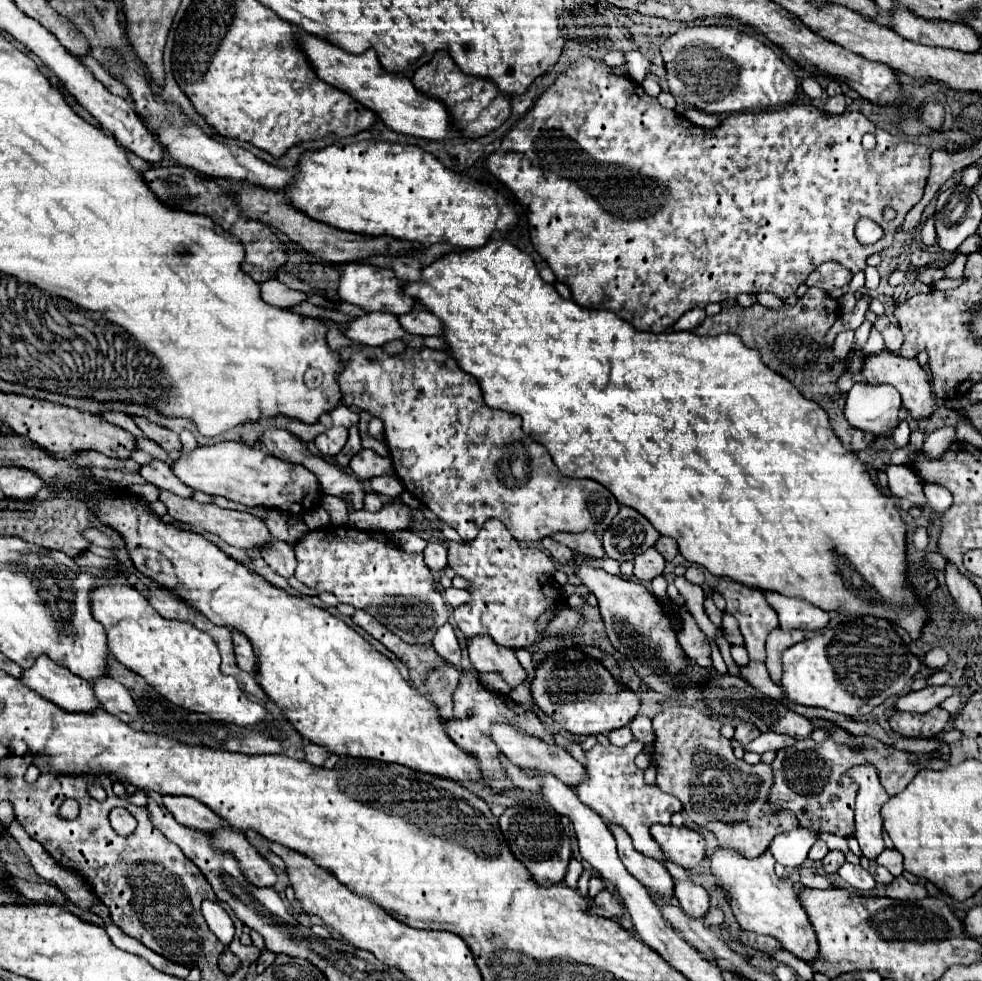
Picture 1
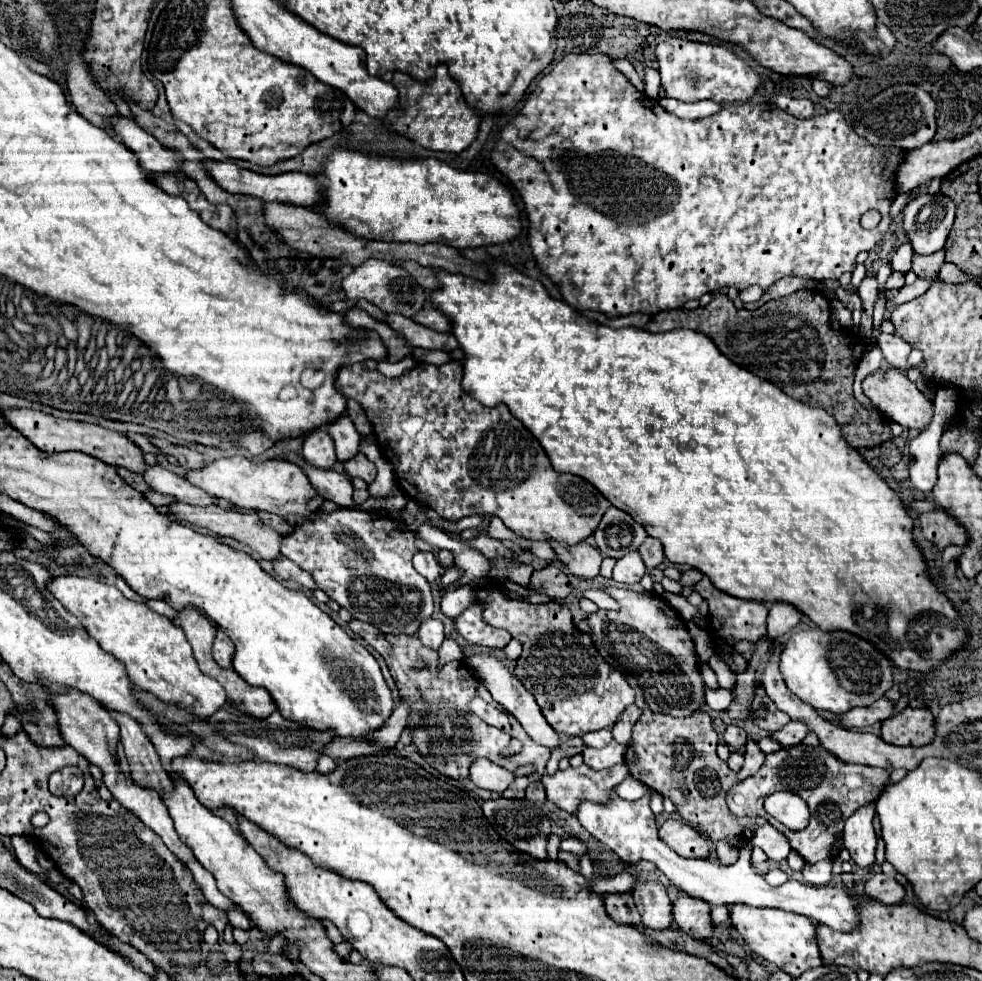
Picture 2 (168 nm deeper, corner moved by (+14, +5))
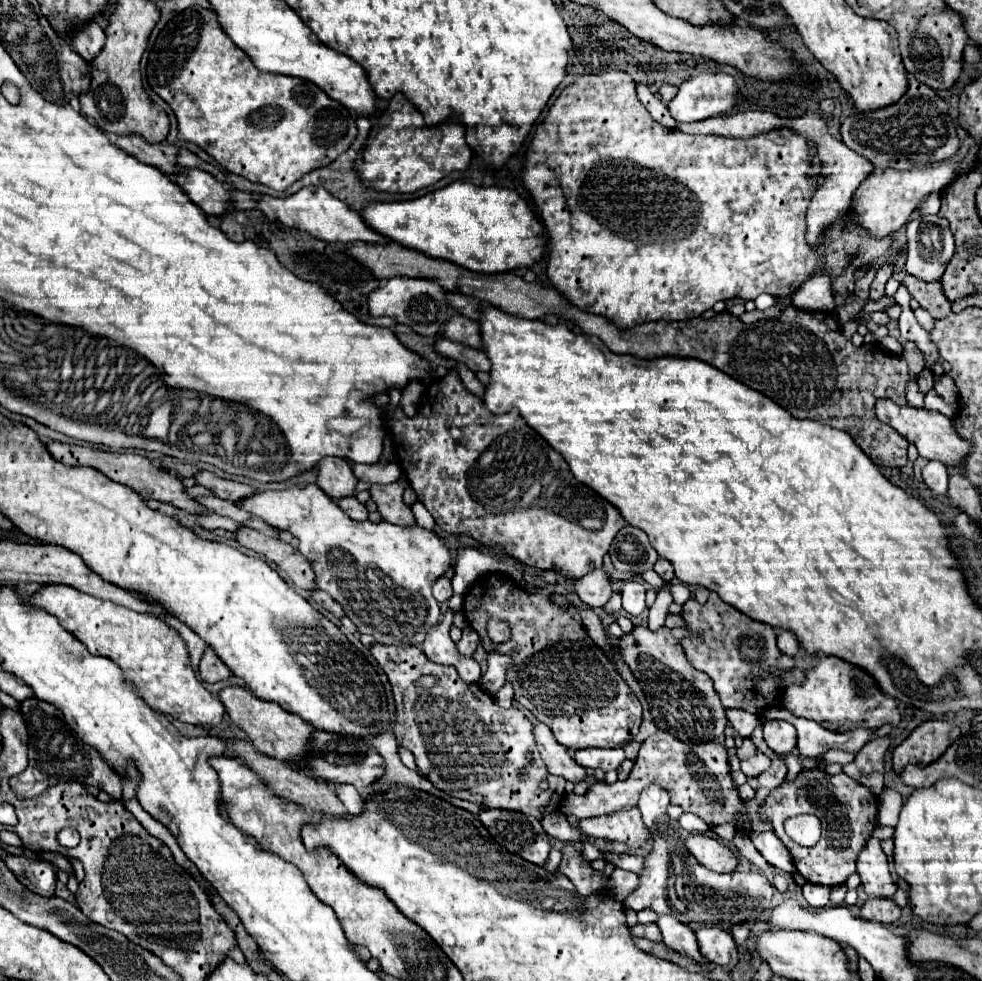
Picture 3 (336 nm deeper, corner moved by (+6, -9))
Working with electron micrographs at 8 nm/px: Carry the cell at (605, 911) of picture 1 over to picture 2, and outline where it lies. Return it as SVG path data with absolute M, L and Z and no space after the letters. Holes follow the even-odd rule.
M602 894L604 900L604 908L608 912L608 916L614 922L620 924L638 924L640 922L640 914L634 906L634 900L630 894Z

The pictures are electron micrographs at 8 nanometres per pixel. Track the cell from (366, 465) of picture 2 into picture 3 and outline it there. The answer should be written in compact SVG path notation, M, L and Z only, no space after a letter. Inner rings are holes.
M402 476L400 480L392 482L392 484L372 484L370 486L370 494L378 504L378 512L382 514L382 520L396 524L396 526L416 526L414 514L412 510L404 504L402 500L402 492L408 486L406 476Z

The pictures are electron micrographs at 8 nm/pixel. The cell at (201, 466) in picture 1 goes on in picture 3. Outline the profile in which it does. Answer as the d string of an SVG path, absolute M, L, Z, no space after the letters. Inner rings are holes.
M318 486L290 488L290 490L266 490L250 498L236 502L246 512L266 520L274 528L288 530L300 540L298 550L310 560L316 572L316 584L326 590L346 612L346 616L358 626L360 634L372 634L380 644L392 646L422 646L428 628L438 624L440 604L432 598L432 584L438 576L444 576L452 568L452 556L446 544L434 530L426 528L402 528L386 520L374 524L370 520L356 522L348 518L340 506L328 498Z

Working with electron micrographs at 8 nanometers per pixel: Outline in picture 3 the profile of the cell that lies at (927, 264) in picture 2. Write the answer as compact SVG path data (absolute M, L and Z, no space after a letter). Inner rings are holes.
M910 274L904 276L902 284L908 288L910 296L914 300L918 300L918 304L928 310L932 314L934 320L942 320L950 314L950 302L946 300L942 288L940 288L940 282L932 282L932 284L926 284Z

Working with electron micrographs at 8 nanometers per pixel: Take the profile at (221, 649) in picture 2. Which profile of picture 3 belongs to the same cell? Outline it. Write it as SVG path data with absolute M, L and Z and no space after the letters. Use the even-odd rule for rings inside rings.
M208 646L204 650L204 656L200 660L200 678L208 684L220 682L220 680L228 680L232 676L232 672L228 670L228 666L216 656L216 652Z

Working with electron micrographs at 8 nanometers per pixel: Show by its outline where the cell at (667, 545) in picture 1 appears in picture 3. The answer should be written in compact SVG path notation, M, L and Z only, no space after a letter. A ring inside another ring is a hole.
M658 558L658 562L654 564L654 570L656 570L656 574L658 574L662 580L672 582L672 578L674 578L674 568L672 568L672 564L670 564L668 560Z

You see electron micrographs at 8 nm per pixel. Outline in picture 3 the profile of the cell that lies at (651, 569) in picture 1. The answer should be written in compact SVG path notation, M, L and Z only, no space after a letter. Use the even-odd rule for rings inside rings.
M640 580L624 582L624 586L622 586L622 608L630 616L640 616L646 610L644 592L646 592L646 588L644 588L644 584Z

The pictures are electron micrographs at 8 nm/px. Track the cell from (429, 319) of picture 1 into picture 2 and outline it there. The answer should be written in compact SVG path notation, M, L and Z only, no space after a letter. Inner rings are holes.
M422 308L412 320L416 320L418 324L422 324L430 330L436 330L436 332L450 332L448 318L442 312L434 310L434 308Z

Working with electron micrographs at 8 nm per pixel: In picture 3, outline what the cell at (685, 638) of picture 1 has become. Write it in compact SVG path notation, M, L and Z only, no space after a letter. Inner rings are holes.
M726 710L726 716L728 716L732 728L742 738L750 738L752 730L760 724L760 718L756 714L750 714L750 712L744 712L744 710Z

